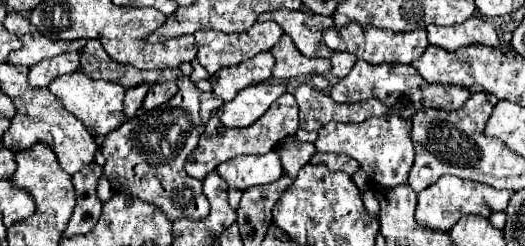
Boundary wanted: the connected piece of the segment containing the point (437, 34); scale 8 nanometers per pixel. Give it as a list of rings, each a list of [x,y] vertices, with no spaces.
[[[471,16],[463,24],[455,24],[455,26],[429,24],[427,40],[429,40],[429,44],[445,48],[449,52],[455,52],[455,50],[471,46],[471,44],[485,44],[485,46],[501,48],[499,36],[493,30],[493,26],[479,16]]]

